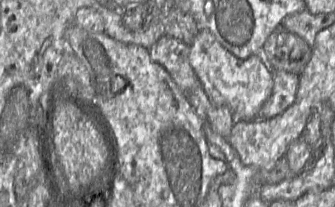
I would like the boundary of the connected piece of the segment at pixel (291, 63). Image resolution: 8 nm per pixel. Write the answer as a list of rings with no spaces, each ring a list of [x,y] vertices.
[[[279,25],[265,41],[262,52],[272,71],[283,70],[299,76],[311,59],[312,47]]]

